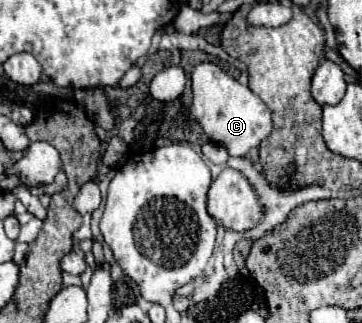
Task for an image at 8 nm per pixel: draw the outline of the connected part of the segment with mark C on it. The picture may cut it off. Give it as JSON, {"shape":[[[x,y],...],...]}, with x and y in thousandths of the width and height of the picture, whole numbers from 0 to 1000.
{"shape":[[[552,195],[530,220],[530,331],[525,362],[541,368],[586,443],[613,449],[630,480],[680,480],[696,455],[713,455],[751,399],[746,337],[685,269],[663,263],[646,238],[619,226],[591,195]]]}

